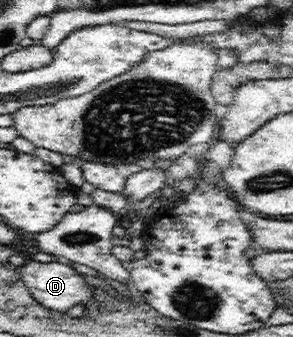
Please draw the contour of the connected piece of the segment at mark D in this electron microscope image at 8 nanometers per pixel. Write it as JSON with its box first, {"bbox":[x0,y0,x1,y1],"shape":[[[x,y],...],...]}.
{"bbox":[22,260,95,313],"shape":[[[29,260],[22,266],[23,282],[30,290],[32,297],[46,309],[66,313],[70,308],[76,305],[90,303],[95,294],[95,288],[89,286],[86,282],[86,277],[76,271],[71,265],[64,265],[58,261],[42,263],[34,260]]]}

